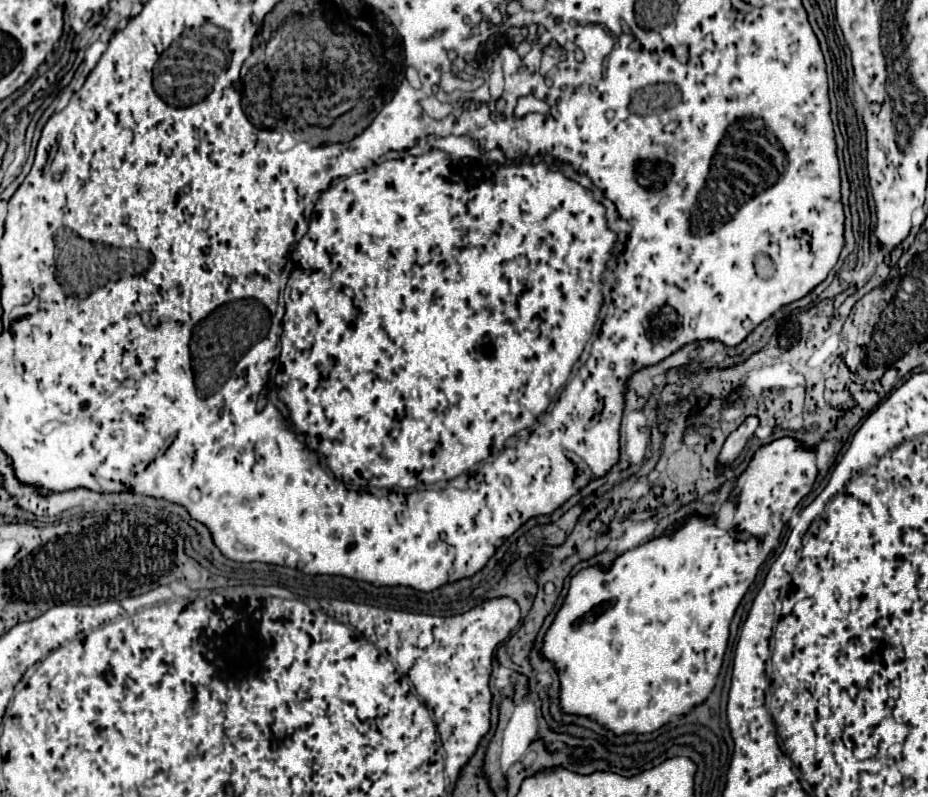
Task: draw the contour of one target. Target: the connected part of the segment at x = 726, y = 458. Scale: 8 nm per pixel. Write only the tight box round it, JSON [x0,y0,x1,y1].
[718,416,758,468]

